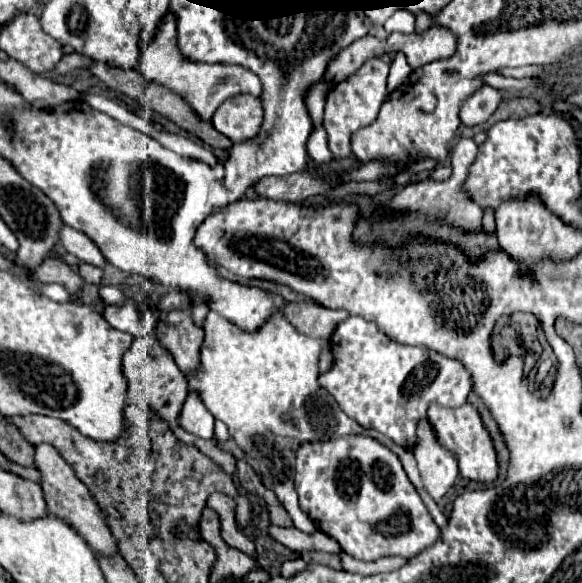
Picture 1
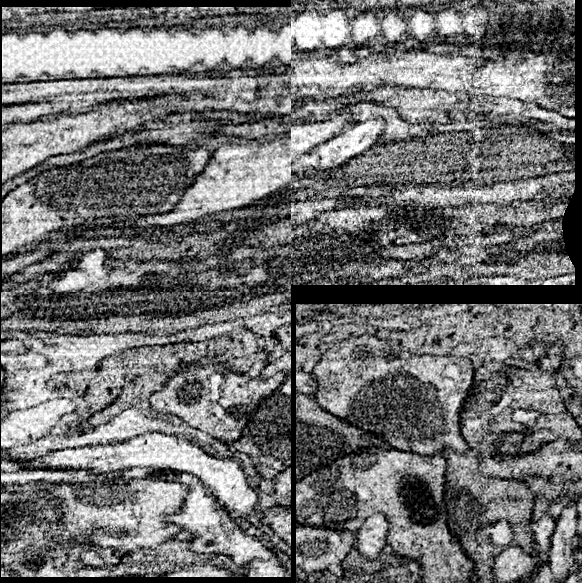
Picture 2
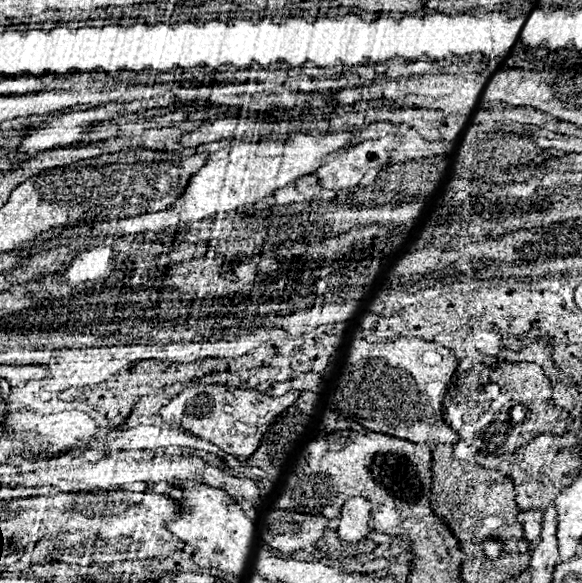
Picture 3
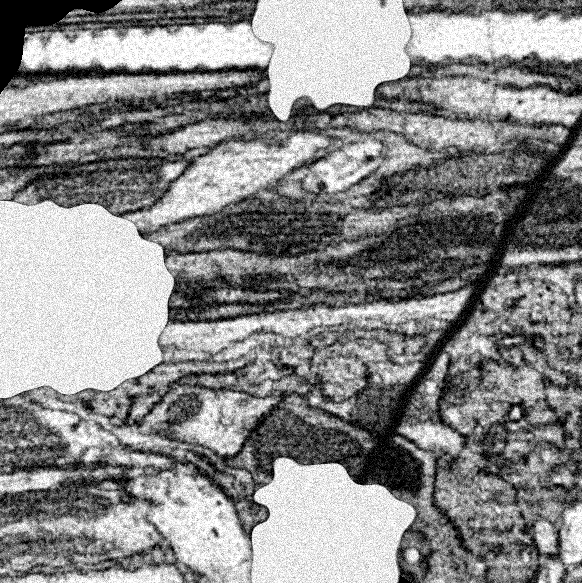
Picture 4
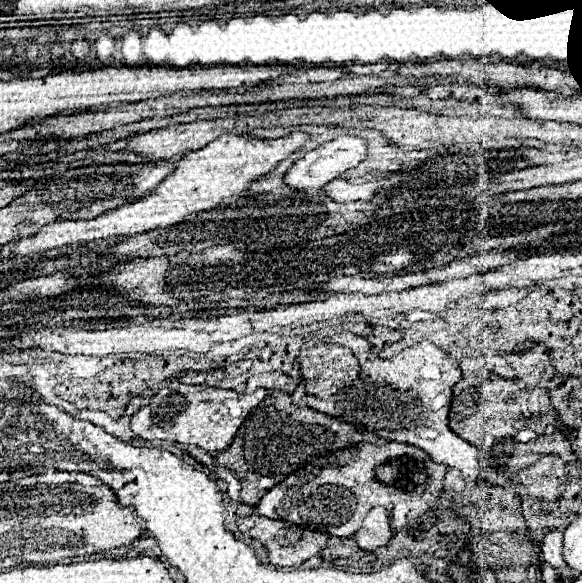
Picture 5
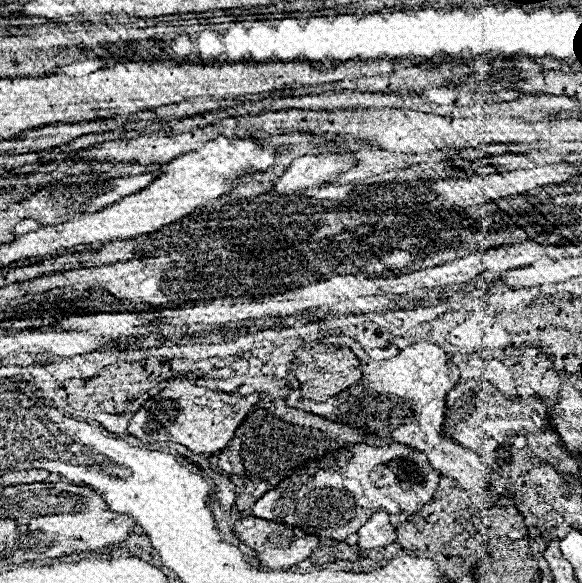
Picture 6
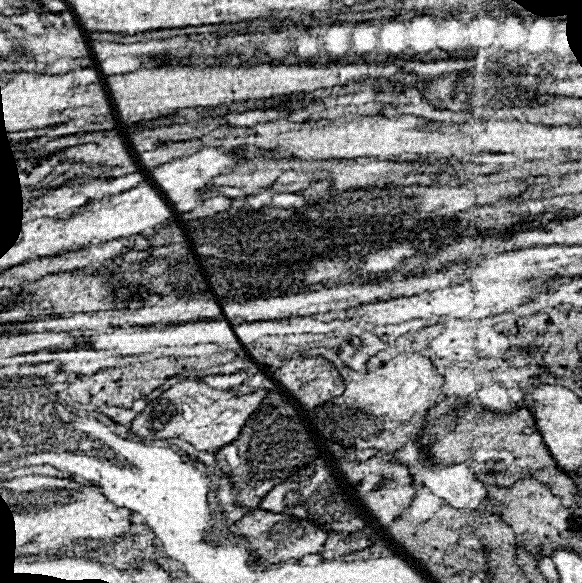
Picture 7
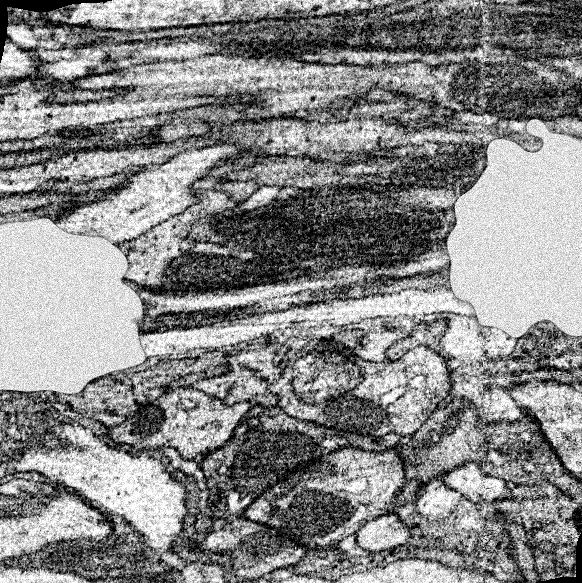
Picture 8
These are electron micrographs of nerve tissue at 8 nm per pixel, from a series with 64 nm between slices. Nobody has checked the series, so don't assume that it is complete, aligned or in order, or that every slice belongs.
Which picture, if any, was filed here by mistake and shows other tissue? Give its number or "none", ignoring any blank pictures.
1

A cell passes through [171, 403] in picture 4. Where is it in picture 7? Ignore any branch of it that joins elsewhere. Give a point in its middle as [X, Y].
[208, 419]

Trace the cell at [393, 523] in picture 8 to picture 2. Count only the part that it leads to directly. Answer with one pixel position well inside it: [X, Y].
[372, 536]

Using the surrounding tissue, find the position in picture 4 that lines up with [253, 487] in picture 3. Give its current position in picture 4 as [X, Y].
[241, 485]

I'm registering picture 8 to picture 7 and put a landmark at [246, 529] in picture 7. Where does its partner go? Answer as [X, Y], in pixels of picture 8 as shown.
[234, 537]

